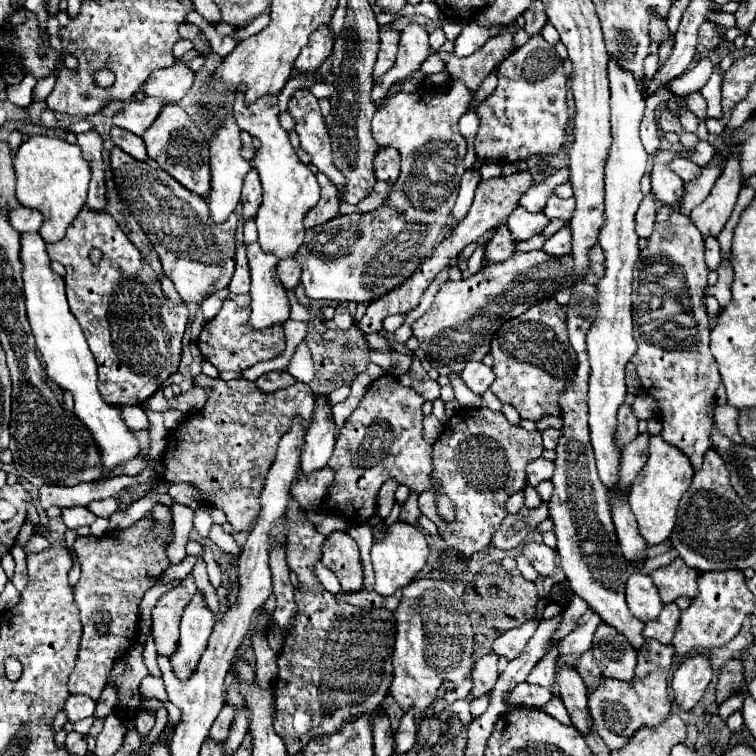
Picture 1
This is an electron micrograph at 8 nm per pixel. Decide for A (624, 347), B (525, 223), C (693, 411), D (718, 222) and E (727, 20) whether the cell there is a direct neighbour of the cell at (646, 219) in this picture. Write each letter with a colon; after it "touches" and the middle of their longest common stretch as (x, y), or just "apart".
A: touches (635, 219)
B: apart
C: touches (654, 222)
D: apart
E: apart

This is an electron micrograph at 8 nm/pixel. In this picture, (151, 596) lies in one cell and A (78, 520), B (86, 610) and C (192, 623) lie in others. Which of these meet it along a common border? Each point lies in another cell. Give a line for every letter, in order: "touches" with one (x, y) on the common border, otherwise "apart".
A: apart
B: touches (138, 612)
C: apart

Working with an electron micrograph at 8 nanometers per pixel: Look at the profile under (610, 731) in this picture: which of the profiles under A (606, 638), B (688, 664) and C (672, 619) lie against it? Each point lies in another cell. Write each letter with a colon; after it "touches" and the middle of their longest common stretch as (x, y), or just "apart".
A: touches (618, 679)
B: touches (671, 697)
C: touches (657, 640)

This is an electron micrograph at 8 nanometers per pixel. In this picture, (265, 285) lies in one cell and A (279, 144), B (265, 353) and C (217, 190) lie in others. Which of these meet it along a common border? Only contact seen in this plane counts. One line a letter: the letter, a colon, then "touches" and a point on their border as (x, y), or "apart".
A: touches (259, 243)
B: touches (257, 329)
C: apart

